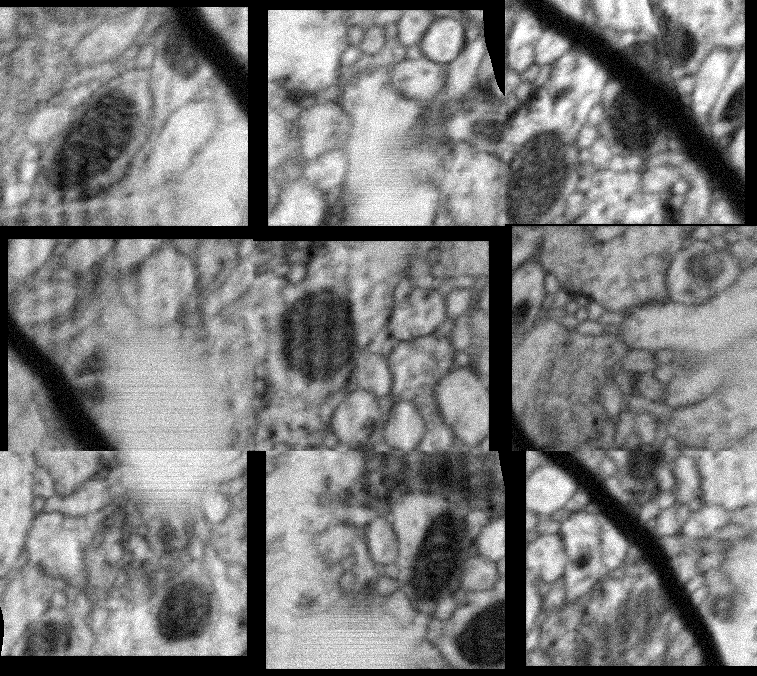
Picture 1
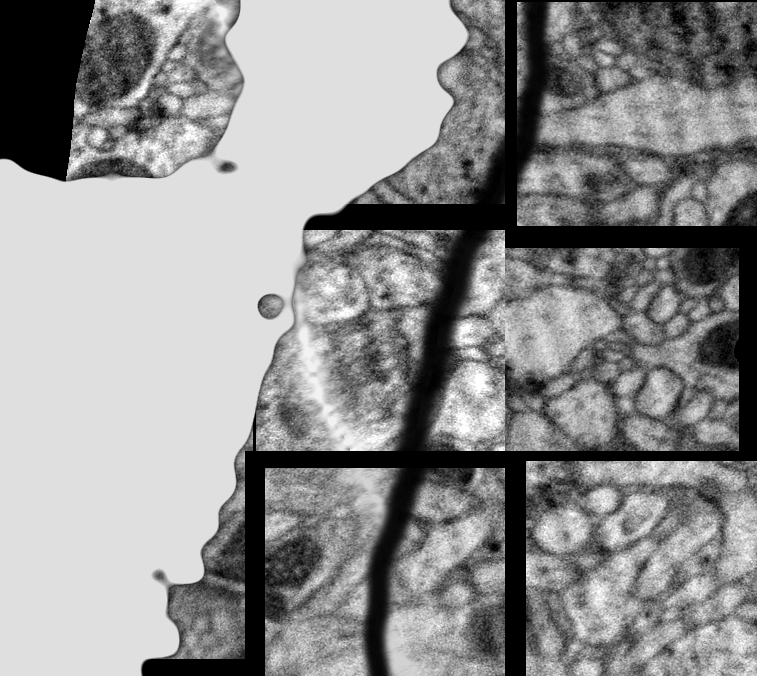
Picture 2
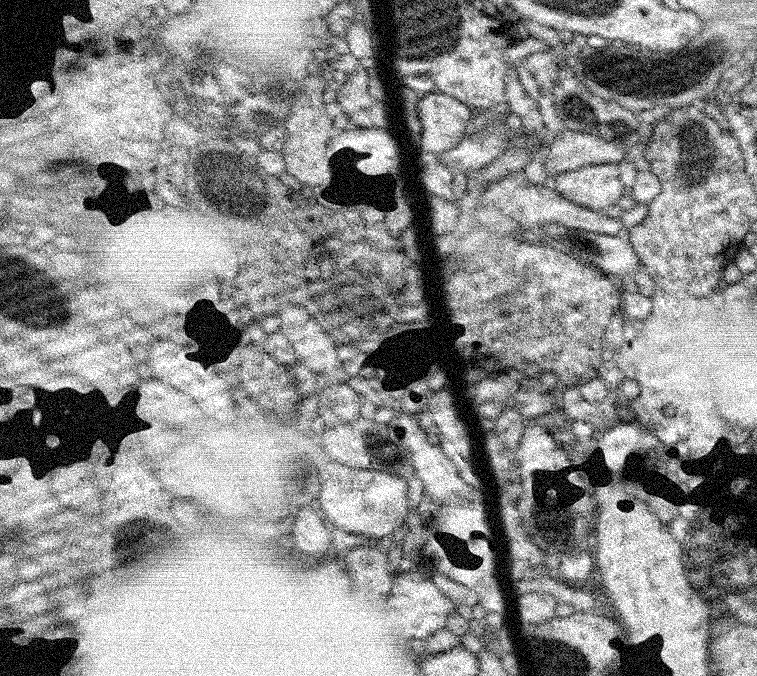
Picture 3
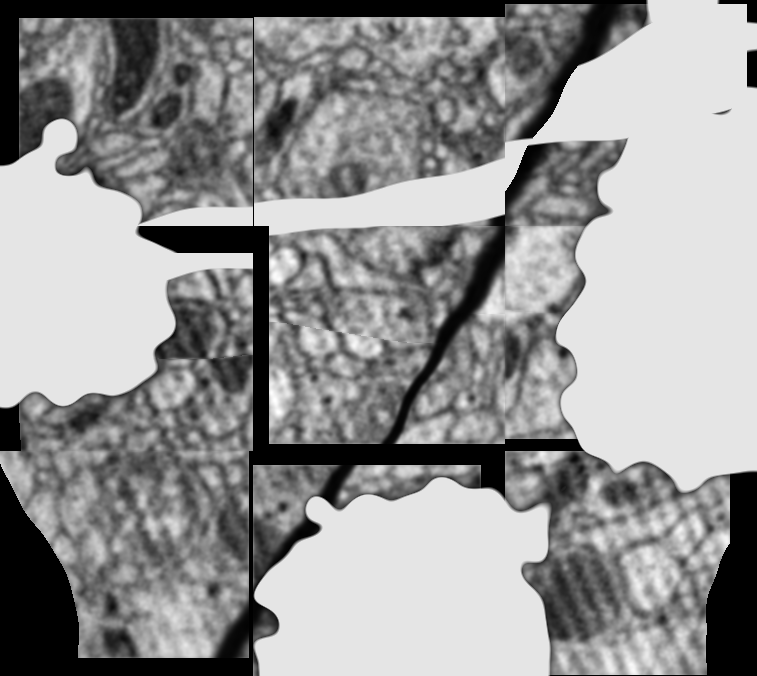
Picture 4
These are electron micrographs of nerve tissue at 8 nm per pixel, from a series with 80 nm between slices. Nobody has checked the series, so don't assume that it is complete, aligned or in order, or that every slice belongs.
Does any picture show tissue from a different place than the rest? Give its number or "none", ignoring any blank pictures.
none

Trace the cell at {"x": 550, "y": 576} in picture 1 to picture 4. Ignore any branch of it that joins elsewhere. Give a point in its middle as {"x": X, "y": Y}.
{"x": 319, "y": 338}

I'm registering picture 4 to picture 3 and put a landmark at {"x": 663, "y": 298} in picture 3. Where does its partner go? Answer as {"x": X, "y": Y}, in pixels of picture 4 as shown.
{"x": 348, "y": 36}

